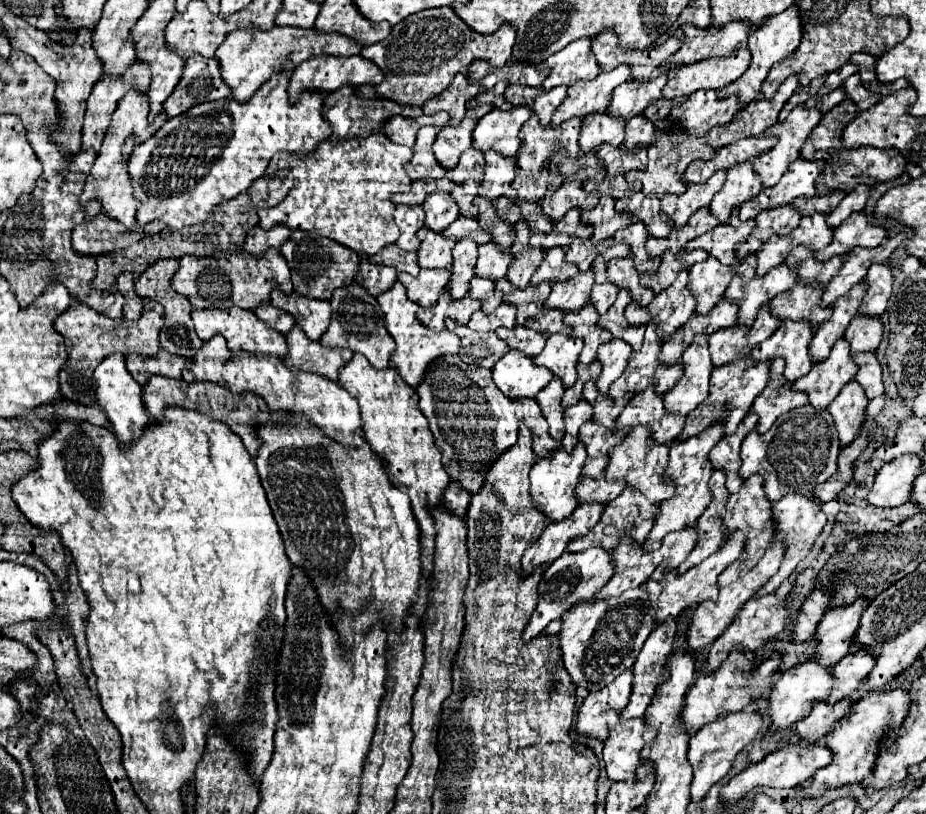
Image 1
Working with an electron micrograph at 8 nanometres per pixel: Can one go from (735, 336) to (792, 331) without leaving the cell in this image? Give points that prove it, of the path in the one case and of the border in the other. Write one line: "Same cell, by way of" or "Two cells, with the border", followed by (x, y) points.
Two cells, with the border (751, 353), (757, 344), (764, 342), (775, 333), (775, 330), (782, 324), (782, 321)

